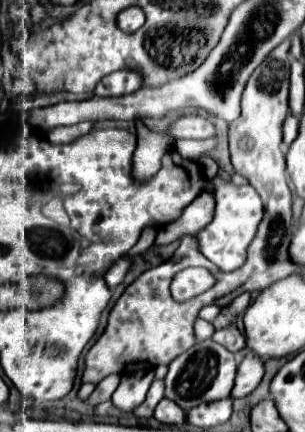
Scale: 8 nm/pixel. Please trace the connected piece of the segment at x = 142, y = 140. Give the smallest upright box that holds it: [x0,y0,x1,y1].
[134,121,172,181]

